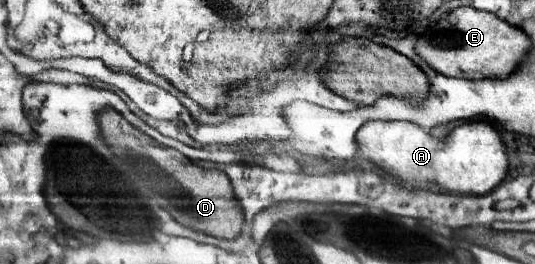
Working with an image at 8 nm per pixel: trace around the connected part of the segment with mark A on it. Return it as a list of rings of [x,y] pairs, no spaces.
[[[371,120],[357,132],[357,154],[371,160],[387,174],[403,182],[435,180],[449,192],[487,194],[499,186],[509,170],[507,146],[491,122],[471,120],[459,124],[447,138],[433,138],[413,122],[383,122]]]

